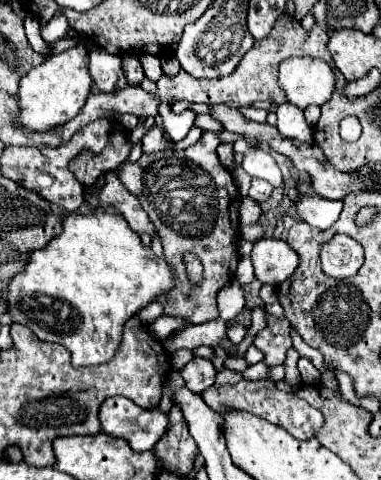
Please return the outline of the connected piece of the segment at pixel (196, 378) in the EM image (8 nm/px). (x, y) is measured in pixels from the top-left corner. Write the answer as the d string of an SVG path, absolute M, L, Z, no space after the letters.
M193 357L185 367L175 371L183 377L185 387L193 389L193 393L203 393L207 387L211 387L215 383L215 373L217 373L211 361L197 357Z

